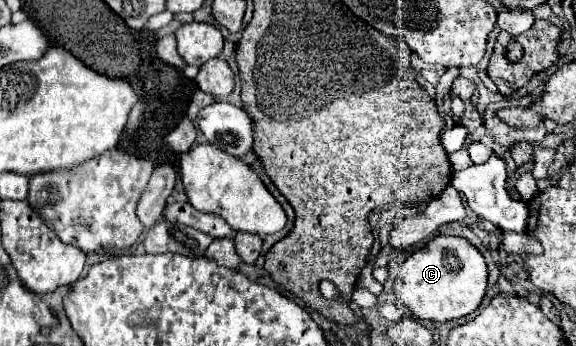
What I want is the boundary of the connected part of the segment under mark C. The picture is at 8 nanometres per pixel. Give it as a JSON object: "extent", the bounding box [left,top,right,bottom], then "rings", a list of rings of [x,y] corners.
{"extent":[395,236,487,322],"rings":[[[435,236],[413,250],[395,278],[395,294],[417,318],[449,322],[471,314],[481,304],[487,290],[487,264],[481,252],[459,236]]]}

